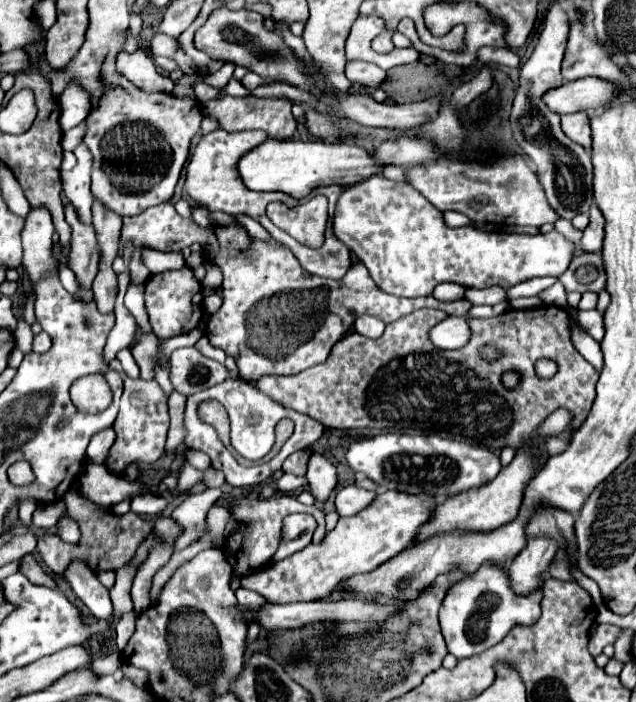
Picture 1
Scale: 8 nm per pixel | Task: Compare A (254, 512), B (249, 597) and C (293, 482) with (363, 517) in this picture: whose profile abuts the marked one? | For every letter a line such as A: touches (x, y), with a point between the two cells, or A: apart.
A: touches (256, 571)
B: touches (255, 591)
C: apart

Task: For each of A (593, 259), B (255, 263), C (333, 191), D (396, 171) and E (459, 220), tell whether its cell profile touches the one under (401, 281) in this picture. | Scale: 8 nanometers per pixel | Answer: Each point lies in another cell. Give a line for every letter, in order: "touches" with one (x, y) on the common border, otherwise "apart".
A: touches (567, 267)
B: touches (384, 290)
C: touches (336, 202)
D: touches (393, 180)
E: touches (450, 226)

